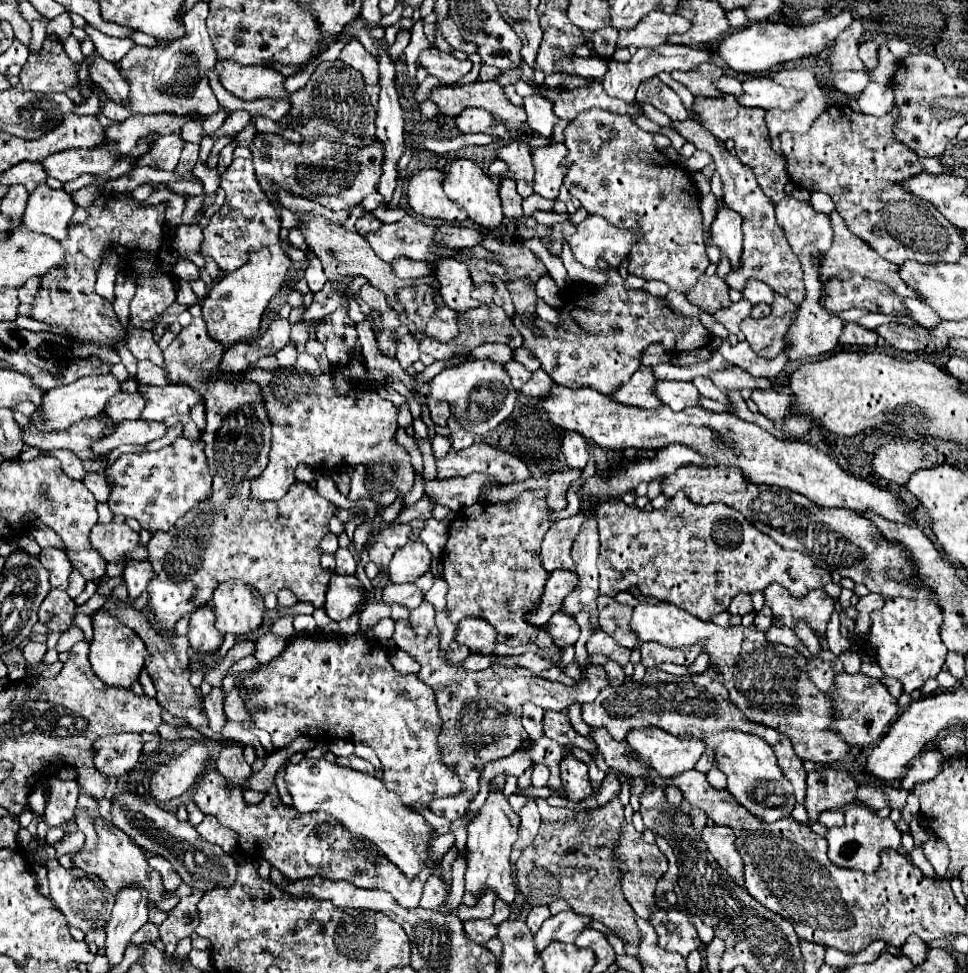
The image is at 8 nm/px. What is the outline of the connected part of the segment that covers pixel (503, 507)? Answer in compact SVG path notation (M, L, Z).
M531 491L521 493L519 497L508 502L497 502L489 505L481 505L477 509L477 515L463 513L457 515L449 525L449 541L443 549L443 579L449 585L447 593L447 617L451 623L459 623L465 617L479 617L491 623L497 629L497 641L507 645L521 645L521 643L537 643L541 647L549 649L549 657L557 651L553 645L551 635L543 631L541 627L533 627L523 619L523 613L533 609L539 603L539 597L543 593L547 571L541 567L541 555L539 545L549 531L553 523L547 519L547 505L545 499L535 499Z

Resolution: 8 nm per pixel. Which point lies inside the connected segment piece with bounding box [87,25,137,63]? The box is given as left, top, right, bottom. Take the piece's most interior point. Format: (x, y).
(111, 48)

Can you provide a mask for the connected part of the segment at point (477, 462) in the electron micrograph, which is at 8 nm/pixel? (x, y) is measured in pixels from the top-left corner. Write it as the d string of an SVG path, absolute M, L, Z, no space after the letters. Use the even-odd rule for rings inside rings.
M473 443L471 447L457 451L451 449L445 457L437 459L437 479L451 479L451 477L467 477L471 473L489 473L497 477L497 483L517 483L531 477L527 463L495 449L485 443Z

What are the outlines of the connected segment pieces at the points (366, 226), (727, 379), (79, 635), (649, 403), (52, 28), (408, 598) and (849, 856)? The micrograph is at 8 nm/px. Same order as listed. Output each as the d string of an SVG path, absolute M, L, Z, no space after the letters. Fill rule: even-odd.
M363 213L361 217L359 217L359 221L355 223L355 227L357 227L357 231L363 235L363 233L367 233L367 231L375 231L375 229L379 229L383 225L383 221L379 221L373 213Z
M731 367L721 373L709 375L709 379L723 391L727 393L729 389L771 389L771 379L767 377L753 377L749 371L741 367Z
M69 627L61 637L59 637L59 643L57 643L57 651L61 653L61 651L69 651L71 649L71 645L75 645L77 641L81 641L83 639L83 631L79 629L79 627Z
M641 365L633 373L629 383L621 385L613 397L615 397L615 401L625 403L625 405L655 409L655 407L663 405L663 401L659 401L655 391L651 391L651 387L655 387L655 383L657 383L657 377L653 373L653 367Z
M61 13L53 21L47 23L47 37L57 39L57 41L65 41L71 35L71 27L73 25L71 25L69 13Z
M407 583L407 585L389 585L383 589L383 601L385 603L401 603L409 609L419 607L419 603L423 601L423 591L415 585L415 583Z
M851 805L845 811L845 825L829 829L827 831L827 843L829 843L829 859L831 863L847 869L859 869L863 873L873 873L879 867L879 853L887 847L899 849L901 847L901 833L895 827L891 819L881 819L877 811L865 807L865 805Z

